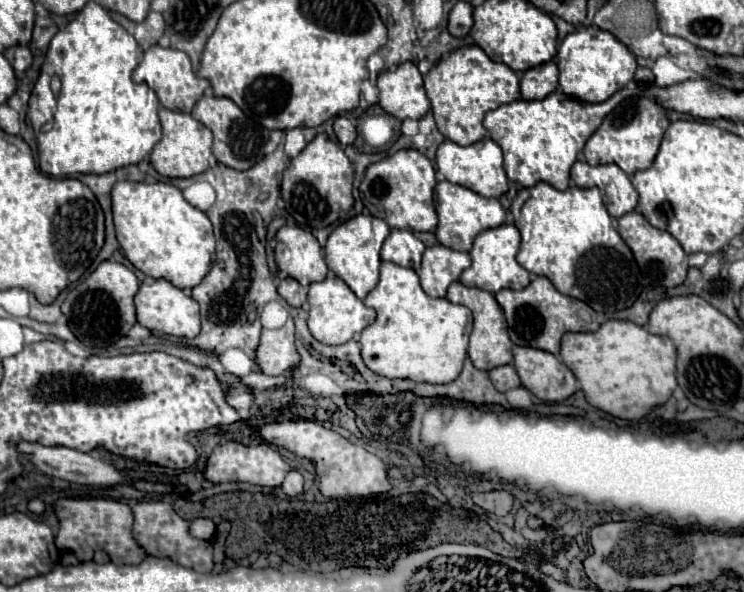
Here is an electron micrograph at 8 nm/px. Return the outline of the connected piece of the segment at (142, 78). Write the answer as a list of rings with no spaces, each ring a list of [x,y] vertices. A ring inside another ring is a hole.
[[[158,44],[144,52],[142,62],[132,72],[132,78],[136,82],[146,82],[156,92],[156,96],[158,96],[158,100],[164,108],[180,110],[180,112],[192,112],[196,100],[200,100],[204,90],[210,86],[208,80],[194,74],[190,58],[188,58],[186,52],[172,50],[172,48],[162,48]]]

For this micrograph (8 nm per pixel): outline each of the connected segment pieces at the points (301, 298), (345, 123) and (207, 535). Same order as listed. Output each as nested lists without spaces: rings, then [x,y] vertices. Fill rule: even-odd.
[[[282,276],[278,284],[278,294],[290,304],[290,306],[304,306],[306,304],[306,288],[288,276]]]
[[[338,116],[334,120],[334,134],[342,146],[348,146],[356,140],[356,126],[346,116]]]
[[[196,518],[196,520],[190,522],[190,534],[192,534],[194,538],[210,540],[212,534],[214,534],[214,530],[216,530],[216,526],[214,526],[214,522],[208,520],[208,518]]]

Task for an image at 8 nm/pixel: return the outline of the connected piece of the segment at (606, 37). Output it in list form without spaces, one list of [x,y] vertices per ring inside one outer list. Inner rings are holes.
[[[586,26],[568,34],[558,48],[558,70],[560,70],[560,88],[564,94],[578,98],[582,102],[604,102],[614,92],[622,90],[636,72],[636,56],[616,40],[606,30],[596,26]]]

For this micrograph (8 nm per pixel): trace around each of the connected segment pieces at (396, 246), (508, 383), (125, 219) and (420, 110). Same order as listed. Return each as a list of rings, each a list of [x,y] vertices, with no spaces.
[[[392,230],[382,244],[380,258],[398,266],[420,270],[420,260],[426,246],[410,230]]]
[[[510,364],[492,368],[492,370],[490,370],[490,380],[492,380],[492,384],[496,386],[498,392],[506,392],[506,390],[510,390],[510,388],[520,386],[520,378],[518,378],[514,366],[510,366]]]
[[[116,182],[111,191],[116,238],[126,258],[146,276],[194,288],[212,268],[214,232],[208,216],[188,204],[171,182]]]
[[[404,62],[392,70],[380,72],[376,86],[380,106],[398,120],[418,120],[430,110],[430,100],[422,84],[422,74],[412,62]]]

